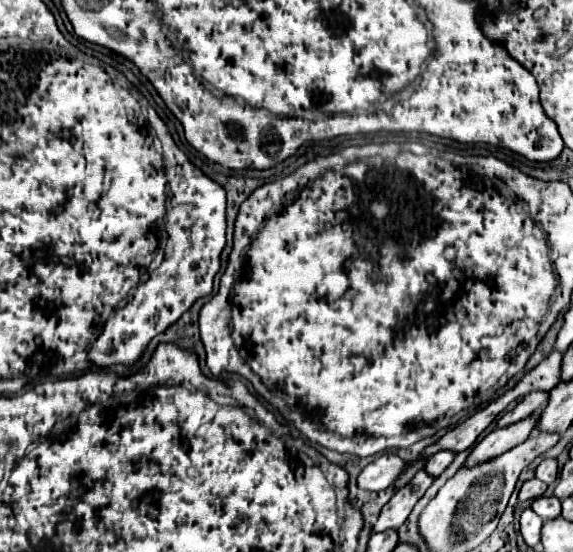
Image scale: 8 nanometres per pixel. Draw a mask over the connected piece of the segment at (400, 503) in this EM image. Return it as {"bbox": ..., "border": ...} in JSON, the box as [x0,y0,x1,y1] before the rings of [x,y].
{"bbox":[373,470,433,532],"border":[[[419,470],[413,480],[395,492],[395,496],[383,506],[379,520],[373,526],[373,532],[383,532],[389,528],[399,528],[411,514],[413,506],[423,498],[427,488],[433,484],[433,476],[427,470]]]}

